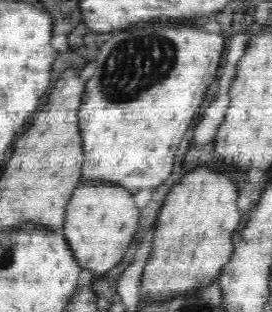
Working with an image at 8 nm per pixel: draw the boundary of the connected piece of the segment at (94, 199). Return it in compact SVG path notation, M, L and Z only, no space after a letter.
M99 179L80 181L67 205L63 231L81 269L90 269L96 278L121 263L125 250L137 233L139 211L135 206L133 193L118 183Z

